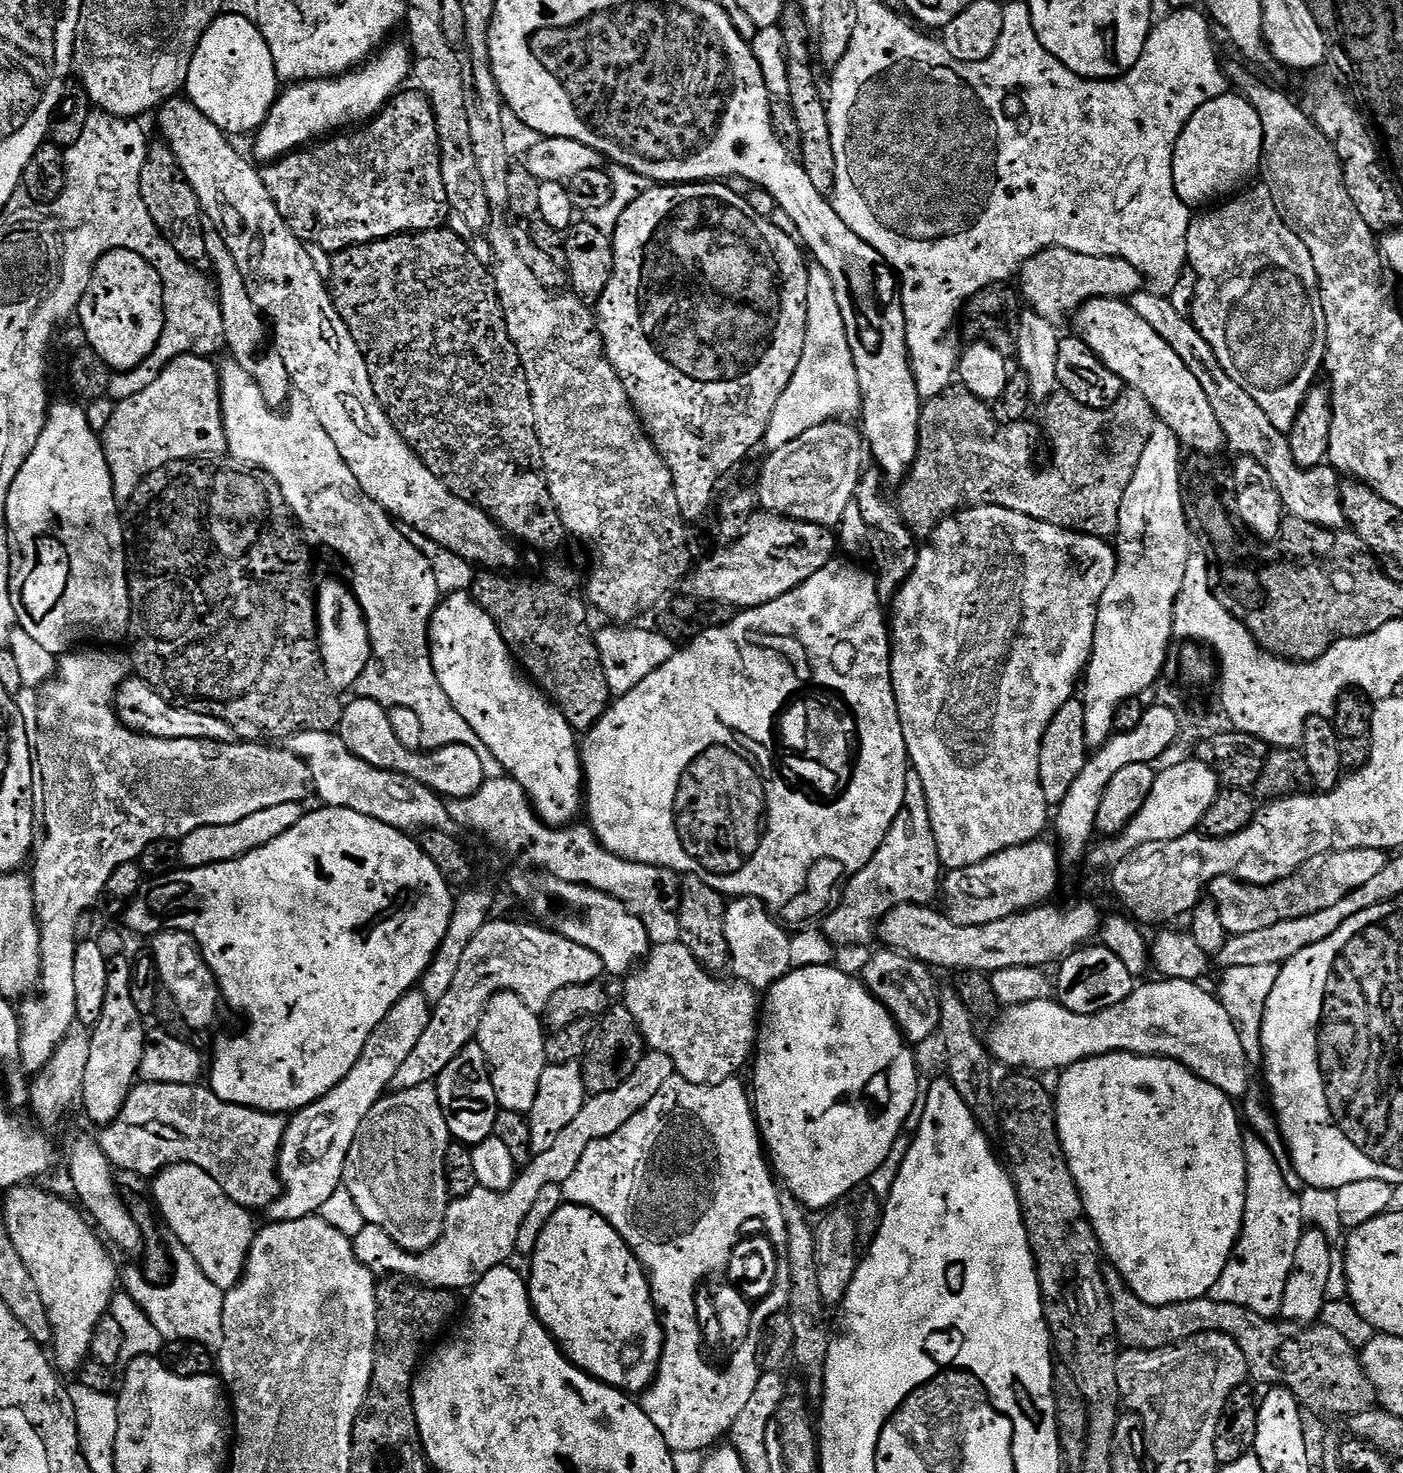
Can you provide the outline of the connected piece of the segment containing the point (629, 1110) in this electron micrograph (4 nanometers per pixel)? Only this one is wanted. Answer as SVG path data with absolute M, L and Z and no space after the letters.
M645 1051L642 1062L638 1062L638 1070L634 1070L634 1074L630 1074L630 1078L626 1078L626 1082L622 1082L622 1086L618 1086L618 1090L610 1090L606 1094L598 1094L597 1096L589 1095L582 1110L578 1110L578 1118L574 1118L574 1122L570 1122L570 1126L566 1126L566 1130L562 1130L561 1136L554 1142L554 1146L550 1146L550 1150L535 1153L519 1169L516 1180L509 1189L506 1189L505 1192L495 1192L478 1186L470 1194L455 1197L448 1206L448 1222L444 1230L444 1237L433 1248L428 1248L424 1252L408 1252L402 1246L398 1246L394 1242L394 1238L390 1238L390 1234L386 1234L386 1230L373 1224L365 1224L362 1234L351 1237L358 1262L362 1262L362 1266L366 1266L380 1278L391 1276L407 1278L413 1284L422 1284L430 1288L447 1288L449 1290L475 1288L476 1283L483 1276L490 1274L490 1270L505 1267L511 1261L508 1259L517 1255L518 1232L522 1230L522 1224L526 1222L526 1216L533 1209L538 1194L551 1184L563 1186L570 1178L570 1174L574 1174L574 1170L578 1170L578 1162L582 1162L582 1154L586 1154L586 1146L590 1146L590 1142L610 1138L610 1134L622 1130L622 1126L626 1126L626 1122L630 1122L630 1118L634 1118L634 1114L641 1112L646 1106L646 1102L650 1102L650 1098L654 1098L654 1094L658 1094L658 1090L662 1090L662 1086L666 1086L666 1082L670 1082L675 1075L677 1075L675 1064L670 1057L661 1052Z

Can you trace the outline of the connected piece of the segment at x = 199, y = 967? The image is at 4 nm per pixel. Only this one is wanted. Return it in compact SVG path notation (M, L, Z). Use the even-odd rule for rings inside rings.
M170 928L155 933L150 943L152 943L150 959L159 983L163 991L174 994L174 1002L178 1002L182 1010L182 1018L186 1018L189 1029L210 1027L216 1020L216 1007L221 1007L222 997L214 974L196 939L188 932L179 932L177 928Z

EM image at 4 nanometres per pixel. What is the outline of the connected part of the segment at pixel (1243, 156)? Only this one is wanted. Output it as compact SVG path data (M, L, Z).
M1240 94L1232 95L1215 96L1206 102L1206 106L1192 115L1176 143L1172 159L1174 190L1189 210L1215 205L1239 193L1249 183L1247 180L1261 171L1264 159L1262 122L1249 100Z

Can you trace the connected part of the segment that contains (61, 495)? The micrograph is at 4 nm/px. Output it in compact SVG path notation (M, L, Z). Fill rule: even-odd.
M79 403L56 404L48 409L48 421L44 423L42 434L22 470L18 470L18 478L10 486L10 494L6 498L6 518L8 519L8 534L14 549L12 558L12 581L10 594L16 615L16 623L34 642L38 642L50 654L60 658L73 651L77 646L95 642L100 646L116 646L121 639L127 637L130 618L132 617L132 599L130 590L124 591L124 555L120 553L120 534L125 530L126 524L122 519L120 507L115 498L115 487L112 485L110 466L107 465L106 454L103 452L101 437L90 426L88 413Z

